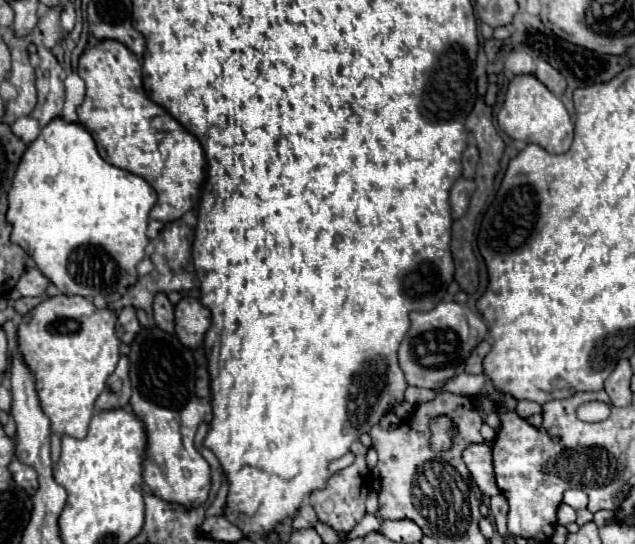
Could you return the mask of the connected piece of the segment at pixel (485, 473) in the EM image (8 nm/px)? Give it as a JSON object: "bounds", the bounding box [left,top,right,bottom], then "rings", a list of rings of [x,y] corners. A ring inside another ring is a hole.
{"bounds":[463,443,499,497],"rings":[[[473,443],[463,449],[463,461],[467,469],[471,471],[475,483],[483,491],[485,497],[493,497],[499,493],[497,483],[495,483],[495,473],[493,473],[493,459],[491,459],[491,449],[483,443]]]}

